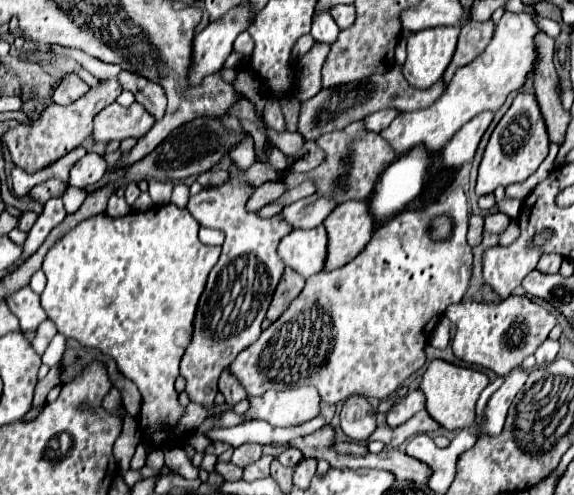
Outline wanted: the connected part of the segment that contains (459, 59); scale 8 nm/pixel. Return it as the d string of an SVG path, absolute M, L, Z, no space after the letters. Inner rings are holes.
M471 20L467 26L461 28L459 42L457 42L457 50L453 54L451 64L447 66L447 70L443 74L443 82L445 84L453 78L453 74L455 74L457 68L469 64L471 60L475 60L485 50L485 46L489 44L489 38L493 36L493 30L495 30L495 26L493 26L491 20L481 22L481 24Z

